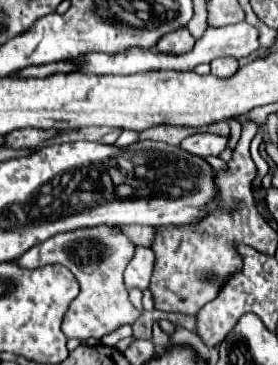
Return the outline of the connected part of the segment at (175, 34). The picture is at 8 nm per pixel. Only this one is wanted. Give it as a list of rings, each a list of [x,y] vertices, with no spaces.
[[[180,27],[180,29],[172,31],[172,33],[166,33],[158,41],[156,49],[166,51],[166,53],[186,53],[186,51],[190,51],[190,45],[194,45],[194,41],[196,39],[190,35],[188,27]]]

